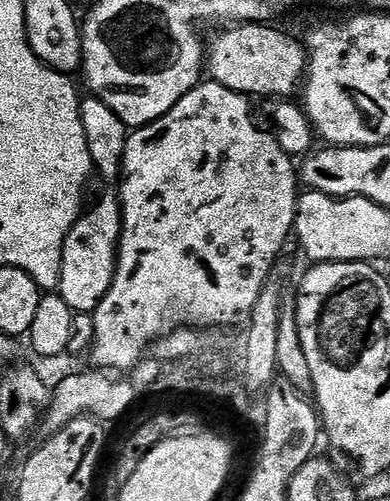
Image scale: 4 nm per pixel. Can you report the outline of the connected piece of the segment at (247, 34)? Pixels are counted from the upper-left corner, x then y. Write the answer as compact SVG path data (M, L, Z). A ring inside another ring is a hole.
M235 24L224 34L209 42L209 74L214 81L238 94L263 98L262 100L287 100L300 89L307 72L307 52L302 41L290 38L283 30L274 30L271 24Z

